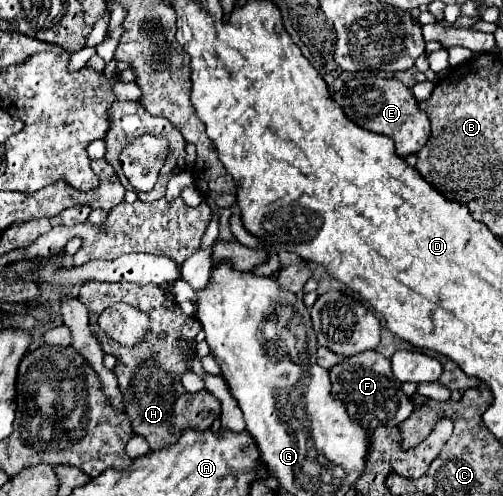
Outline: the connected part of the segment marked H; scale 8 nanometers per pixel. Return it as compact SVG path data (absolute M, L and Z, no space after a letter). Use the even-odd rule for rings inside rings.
M99 281L85 282L79 291L79 301L87 306L89 311L89 327L93 335L99 339L101 349L113 357L117 357L117 365L113 373L119 379L119 389L123 395L125 413L131 419L133 431L137 435L143 435L149 441L149 447L161 449L165 445L171 445L179 439L181 431L187 427L193 427L197 431L205 431L211 427L211 423L221 415L221 403L217 407L217 399L209 391L199 393L187 393L181 385L183 373L187 373L187 359L185 351L191 347L195 335L199 333L201 325L195 317L187 317L181 313L179 303L165 297L161 287L157 285L133 285L133 283L99 283ZM127 295L135 295L135 309L149 315L151 325L149 333L145 333L143 341L139 341L133 347L117 345L111 337L101 333L97 319L99 315L117 305L125 303ZM175 343L183 343L183 349L175 349Z

